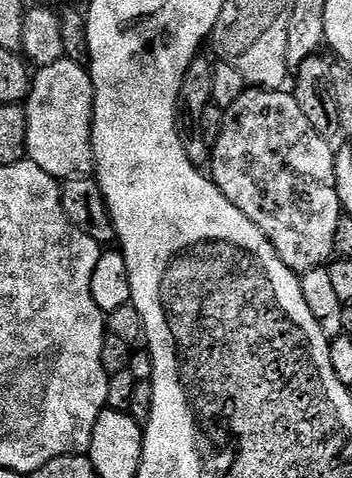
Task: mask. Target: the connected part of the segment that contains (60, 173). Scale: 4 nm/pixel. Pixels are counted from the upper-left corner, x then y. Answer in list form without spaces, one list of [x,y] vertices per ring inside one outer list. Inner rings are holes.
[[[63,58],[33,73],[30,94],[24,101],[28,122],[26,155],[44,174],[59,182],[86,178],[95,171],[92,150],[94,88],[83,65]]]

